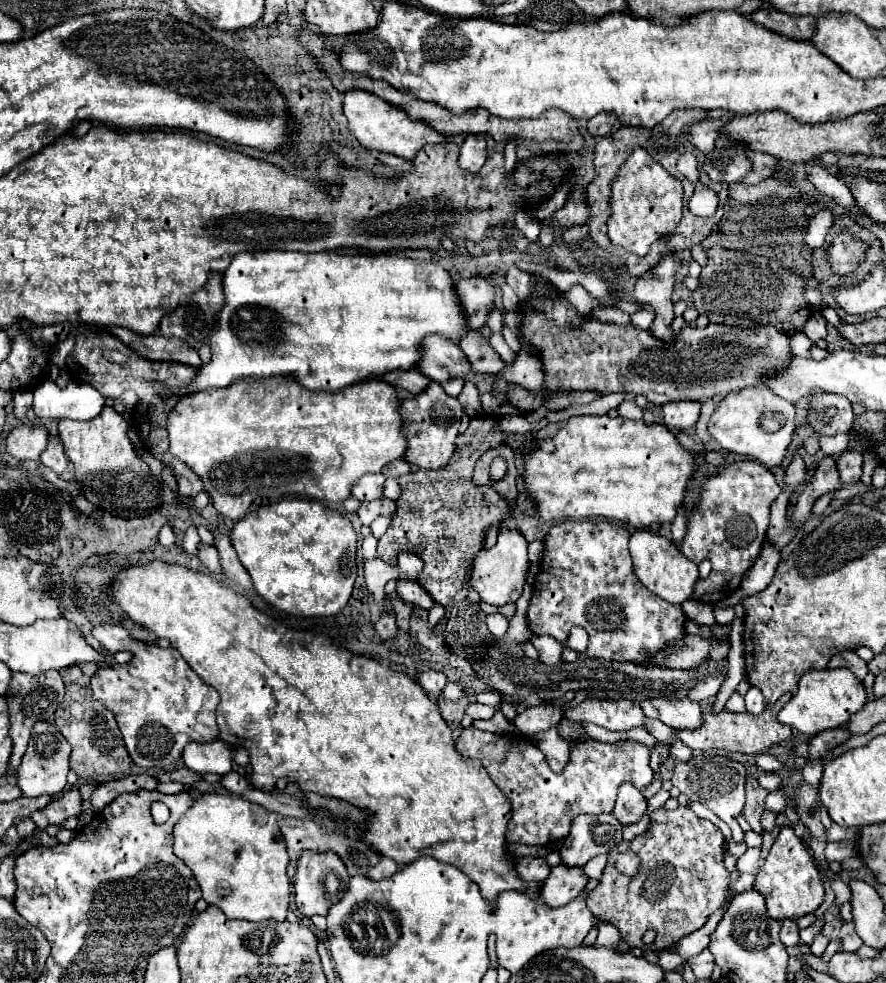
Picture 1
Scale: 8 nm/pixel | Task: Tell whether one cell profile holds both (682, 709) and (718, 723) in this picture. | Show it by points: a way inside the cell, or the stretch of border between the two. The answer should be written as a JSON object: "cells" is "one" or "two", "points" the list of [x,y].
{"cells":"two","points":[[677,731],[697,730],[697,727],[700,727],[702,724],[704,724],[704,715]]}

